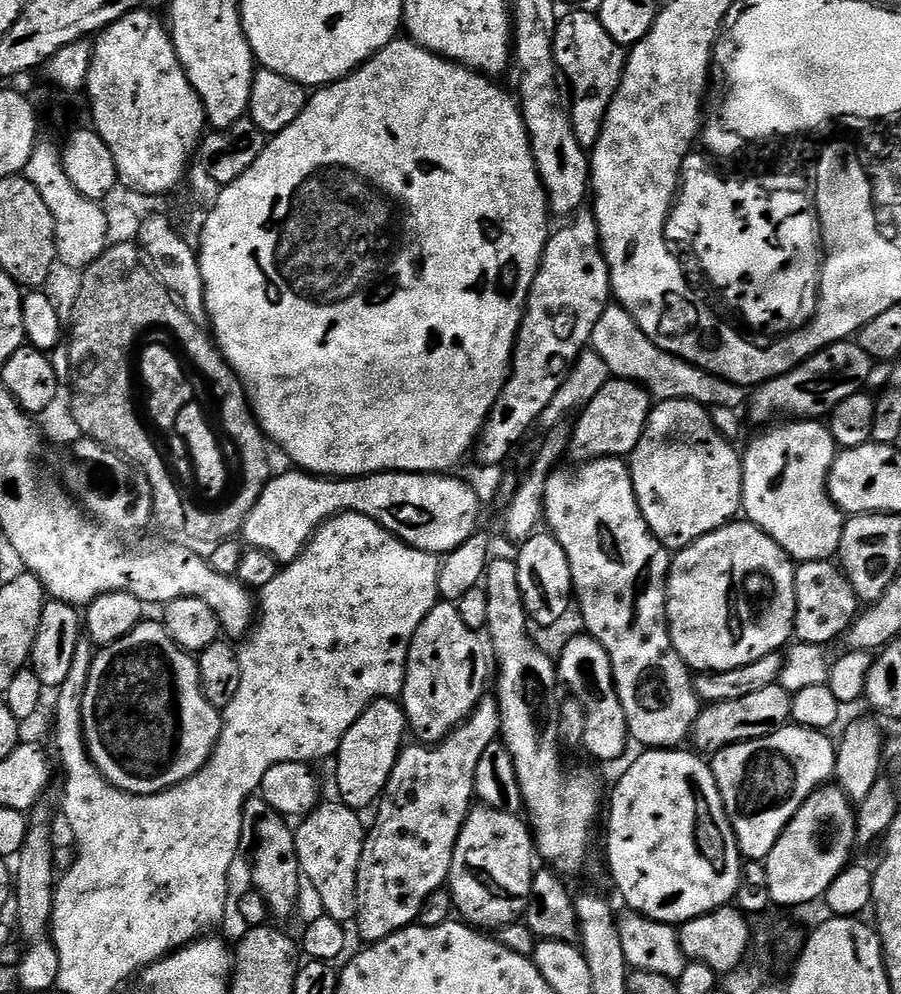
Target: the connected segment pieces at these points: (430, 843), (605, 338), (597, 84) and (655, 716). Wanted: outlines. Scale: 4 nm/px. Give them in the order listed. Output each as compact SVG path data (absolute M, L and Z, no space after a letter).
M485 698L480 701L476 711L440 743L429 746L412 742L401 751L388 785L384 787L384 795L375 809L376 821L367 829L362 862L358 862L354 928L360 931L364 942L385 940L390 934L417 923L426 898L447 885L454 846L474 804L478 762L486 746L497 743L499 735L500 705L495 699Z
M609 303L608 309L602 314L602 318L598 318L598 323L594 326L590 346L604 360L613 379L639 384L657 401L692 400L707 408L737 410L747 401L748 394L744 388L710 375L701 368L655 346L621 304Z
M595 11L568 12L559 17L554 34L554 54L556 64L570 89L574 138L578 138L578 146L590 150L602 134L606 110L618 90L620 80L624 77L625 45L610 38L606 26L602 26Z
M605 458L602 460L589 460L579 465L580 472L571 476L568 472L556 470L551 473L549 479L545 482L544 498L544 518L543 523L547 531L566 550L566 558L570 562L570 574L572 575L572 591L574 593L574 604L578 609L580 607L580 616L584 619L587 635L594 637L598 643L606 650L606 654L612 663L612 677L616 683L616 693L622 702L622 710L626 714L628 723L628 734L633 741L636 740L648 750L676 750L681 747L680 744L689 739L692 734L692 727L698 718L702 701L696 696L696 691L692 686L693 673L690 671L684 659L674 650L672 639L668 633L668 570L670 567L670 552L665 548L651 532L648 531L646 518L642 518L642 510L636 501L634 486L632 485L631 467L623 459Z

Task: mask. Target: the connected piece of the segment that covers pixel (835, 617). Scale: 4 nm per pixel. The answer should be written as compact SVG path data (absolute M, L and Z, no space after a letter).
M806 560L796 564L794 578L796 595L795 639L802 644L831 646L852 627L858 615L858 601L850 582L832 560Z

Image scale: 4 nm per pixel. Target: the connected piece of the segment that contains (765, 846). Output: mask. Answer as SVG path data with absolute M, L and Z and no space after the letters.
M785 726L776 732L771 732L766 738L747 740L715 753L710 763L728 821L736 835L736 845L740 847L741 857L745 861L767 861L770 850L778 842L778 838L786 830L786 826L794 818L794 814L814 794L818 788L823 788L833 779L836 770L837 745L828 741L829 737L813 728L797 728Z

